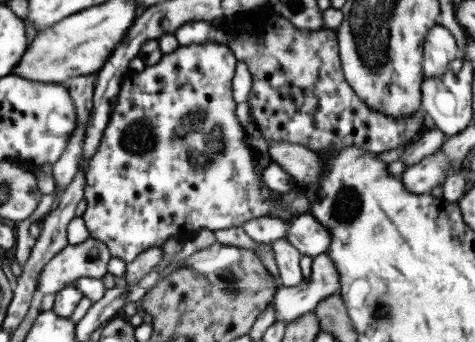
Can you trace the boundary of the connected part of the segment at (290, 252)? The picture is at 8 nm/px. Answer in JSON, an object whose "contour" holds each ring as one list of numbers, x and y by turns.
{"contour":[[284,238,274,242,272,248,279,269,280,286,298,286,304,280,302,268,300,268,300,258,303,255,301,250]]}

